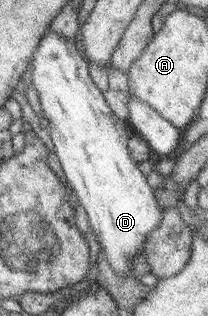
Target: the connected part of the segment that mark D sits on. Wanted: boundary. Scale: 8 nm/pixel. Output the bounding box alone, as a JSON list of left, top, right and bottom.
[32,28,165,278]

